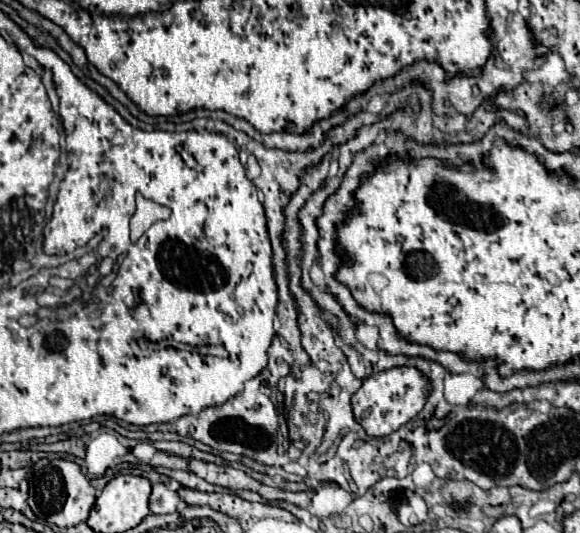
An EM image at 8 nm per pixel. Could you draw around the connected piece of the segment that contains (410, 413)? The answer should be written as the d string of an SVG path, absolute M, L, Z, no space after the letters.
M403 365L393 367L389 371L373 373L363 381L361 389L353 395L353 413L357 421L365 427L367 435L371 437L391 435L423 409L429 397L429 389L431 389L429 377L417 367Z

